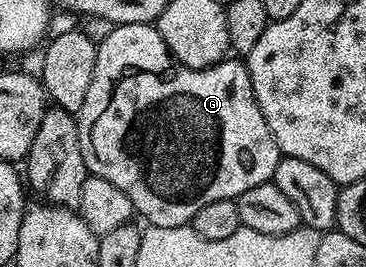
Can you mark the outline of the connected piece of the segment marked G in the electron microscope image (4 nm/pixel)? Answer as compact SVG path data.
M148 23L117 24L112 29L112 33L104 38L102 43L97 44L97 49L98 56L96 57L96 69L92 73L92 85L88 85L88 97L84 97L84 105L76 113L80 153L84 153L84 165L87 172L96 177L104 177L104 181L112 181L112 185L116 185L116 189L122 190L128 197L128 201L132 201L135 212L147 219L145 222L149 226L185 227L204 205L225 199L237 200L240 193L273 180L280 152L268 129L268 121L264 121L264 113L260 113L260 105L254 96L250 72L246 70L245 62L234 57L227 57L214 67L193 71L183 63L176 62L174 56L164 45L157 26Z

